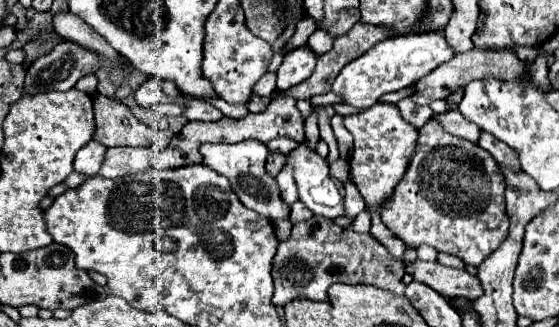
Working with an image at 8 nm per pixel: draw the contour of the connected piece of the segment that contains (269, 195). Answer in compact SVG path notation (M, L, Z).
M242 141L236 145L226 145L226 143L202 143L200 145L200 155L204 157L204 163L224 175L230 181L232 191L238 195L238 199L252 211L256 211L262 217L268 217L270 221L282 219L290 215L290 209L284 207L276 179L272 179L264 165L268 157L268 147L260 141Z

